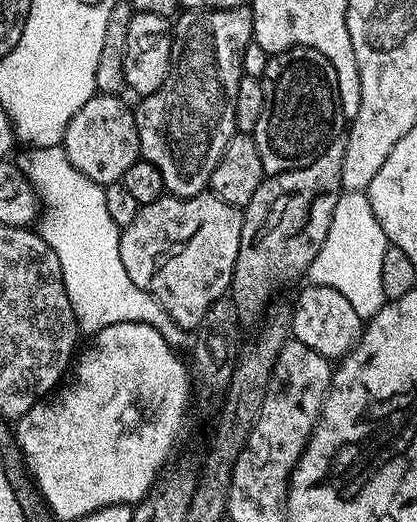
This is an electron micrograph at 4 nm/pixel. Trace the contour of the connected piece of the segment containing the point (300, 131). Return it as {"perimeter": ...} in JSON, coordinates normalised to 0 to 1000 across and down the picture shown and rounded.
{"perimeter":[[[705,88],[643,109],[640,136],[626,155],[635,176],[635,199],[607,262],[616,276],[616,291],[626,299],[633,335],[671,333],[736,318],[803,266],[815,255],[813,239],[825,239],[827,234],[813,190],[808,138],[799,123],[789,123],[789,115],[751,92]]]}

